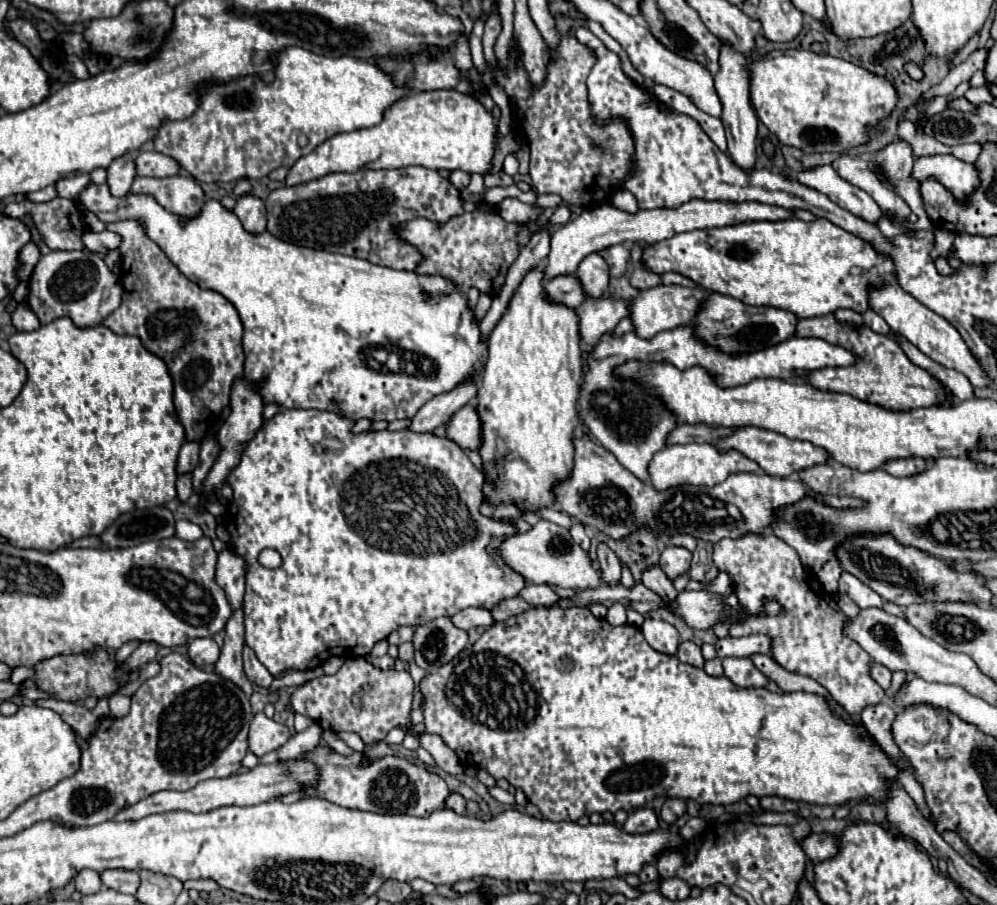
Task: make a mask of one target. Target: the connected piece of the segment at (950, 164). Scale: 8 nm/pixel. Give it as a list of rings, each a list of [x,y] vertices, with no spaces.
[[[933,154],[915,158],[911,178],[917,180],[919,184],[925,182],[927,178],[935,178],[959,202],[965,202],[981,184],[979,170],[975,168],[975,164],[963,162],[951,154]]]

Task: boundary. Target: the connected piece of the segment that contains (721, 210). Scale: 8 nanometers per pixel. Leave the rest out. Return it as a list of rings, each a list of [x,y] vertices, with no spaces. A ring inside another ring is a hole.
[[[693,198],[679,208],[653,208],[653,210],[637,210],[633,214],[619,210],[611,204],[599,204],[585,208],[575,220],[557,228],[551,236],[551,252],[543,266],[543,280],[551,280],[563,274],[573,274],[579,262],[597,252],[597,248],[607,248],[609,244],[623,244],[623,242],[641,242],[641,244],[655,244],[667,240],[679,232],[691,230],[705,230],[705,228],[721,228],[733,226],[741,222],[781,222],[793,218],[793,210],[785,210],[771,204],[761,202],[725,202],[725,200],[701,200]]]

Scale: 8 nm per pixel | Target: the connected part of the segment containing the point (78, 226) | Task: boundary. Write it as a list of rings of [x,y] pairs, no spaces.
[[[53,198],[49,202],[27,202],[29,214],[43,242],[51,250],[83,250],[83,232],[81,212],[75,200]]]

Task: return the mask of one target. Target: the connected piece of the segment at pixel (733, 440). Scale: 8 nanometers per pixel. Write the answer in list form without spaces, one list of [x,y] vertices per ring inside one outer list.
[[[747,426],[747,428],[739,428],[737,432],[731,432],[729,436],[725,438],[719,438],[715,448],[719,452],[731,452],[731,450],[737,450],[741,452],[743,456],[747,456],[749,460],[757,462],[767,474],[771,476],[789,476],[789,474],[795,474],[803,468],[809,468],[809,466],[815,466],[815,464],[825,464],[829,454],[823,450],[823,448],[817,448],[809,442],[799,442],[799,440],[791,440],[783,434],[777,434],[777,432],[771,432],[771,430],[763,430],[763,428],[753,428],[753,426]]]

